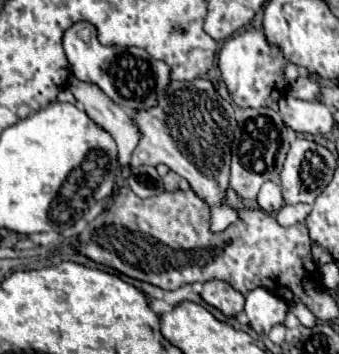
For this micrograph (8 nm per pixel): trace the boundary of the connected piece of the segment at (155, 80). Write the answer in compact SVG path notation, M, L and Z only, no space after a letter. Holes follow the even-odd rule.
M77 22L73 24L65 36L63 36L63 48L67 54L67 60L71 64L71 74L87 84L95 84L101 88L117 106L125 108L127 112L139 112L139 110L151 110L157 106L157 94L169 88L171 82L171 68L151 58L143 48L121 48L121 46L101 46L95 34L95 28L89 22ZM87 28L89 44L83 42L79 32Z

